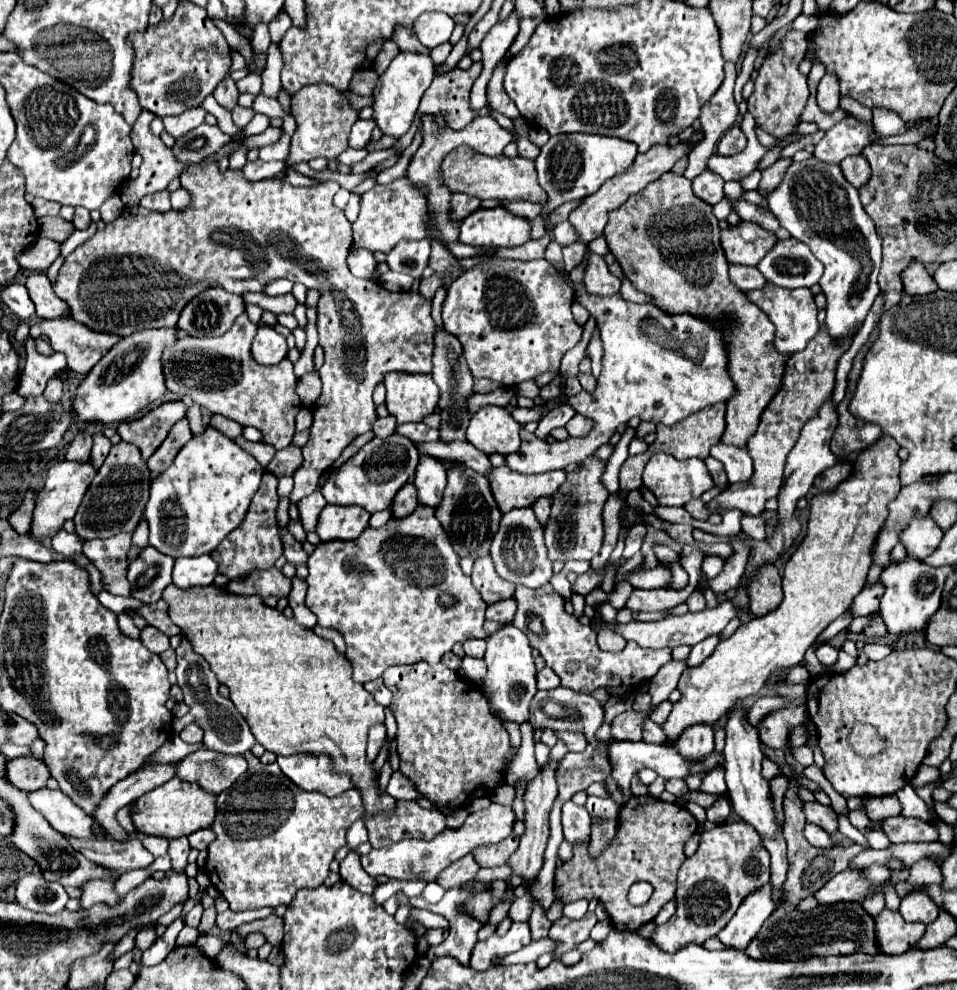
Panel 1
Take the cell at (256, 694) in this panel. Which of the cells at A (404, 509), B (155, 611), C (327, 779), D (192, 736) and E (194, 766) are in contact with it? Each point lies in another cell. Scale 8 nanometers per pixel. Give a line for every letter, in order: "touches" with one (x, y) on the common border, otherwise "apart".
A: apart
B: touches (170, 617)
C: touches (329, 761)
D: apart
E: apart

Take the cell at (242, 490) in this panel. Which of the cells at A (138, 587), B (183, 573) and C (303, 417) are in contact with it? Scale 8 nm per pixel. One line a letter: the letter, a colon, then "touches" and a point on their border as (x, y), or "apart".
A: touches (160, 551)
B: touches (193, 556)
C: apart

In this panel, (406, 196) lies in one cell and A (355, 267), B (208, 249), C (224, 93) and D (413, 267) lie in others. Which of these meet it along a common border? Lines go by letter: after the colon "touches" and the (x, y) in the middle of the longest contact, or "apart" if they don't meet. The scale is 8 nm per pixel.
A: touches (364, 248)
B: touches (351, 233)
C: apart
D: touches (406, 239)

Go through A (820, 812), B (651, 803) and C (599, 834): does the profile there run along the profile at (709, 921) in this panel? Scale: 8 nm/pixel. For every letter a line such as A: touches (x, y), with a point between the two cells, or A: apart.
A: apart
B: touches (677, 876)
C: apart

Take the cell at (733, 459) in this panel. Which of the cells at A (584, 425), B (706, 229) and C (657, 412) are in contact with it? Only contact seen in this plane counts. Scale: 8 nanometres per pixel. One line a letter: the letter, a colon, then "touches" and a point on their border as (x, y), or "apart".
A: apart
B: touches (731, 444)
C: apart

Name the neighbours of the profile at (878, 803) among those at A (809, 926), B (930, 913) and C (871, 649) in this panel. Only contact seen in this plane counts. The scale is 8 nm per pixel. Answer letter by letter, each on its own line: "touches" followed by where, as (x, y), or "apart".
A: apart
B: apart
C: apart

